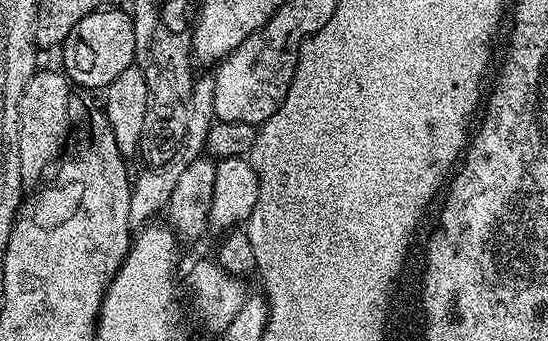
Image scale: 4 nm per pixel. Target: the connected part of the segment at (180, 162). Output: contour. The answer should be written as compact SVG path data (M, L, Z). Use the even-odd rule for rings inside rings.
M196 76L193 83L193 91L187 112L187 126L185 127L185 139L181 139L181 147L171 157L166 158L156 169L143 169L134 178L131 186L131 198L129 199L129 219L132 230L138 231L148 224L152 219L164 212L170 196L173 194L173 187L177 184L177 179L184 174L184 170L189 167L195 158L202 158L205 153L204 145L206 136L209 135L212 122L216 120L215 108L213 107L213 87L215 86L214 76Z

